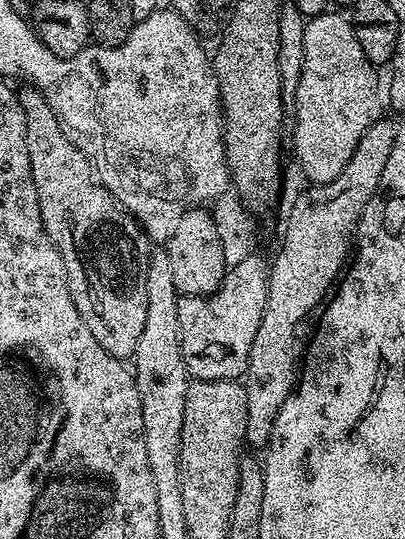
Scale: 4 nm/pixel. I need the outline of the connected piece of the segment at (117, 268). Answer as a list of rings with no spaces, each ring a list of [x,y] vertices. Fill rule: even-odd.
[[[25,84],[17,90],[17,99],[23,108],[27,124],[27,156],[31,160],[31,172],[39,196],[39,212],[45,234],[55,244],[67,272],[67,288],[83,324],[91,328],[91,336],[122,360],[134,357],[139,336],[142,335],[147,317],[147,274],[151,243],[136,218],[124,209],[103,183],[97,179],[93,163],[83,151],[75,148],[63,132],[51,104],[32,85]]]

